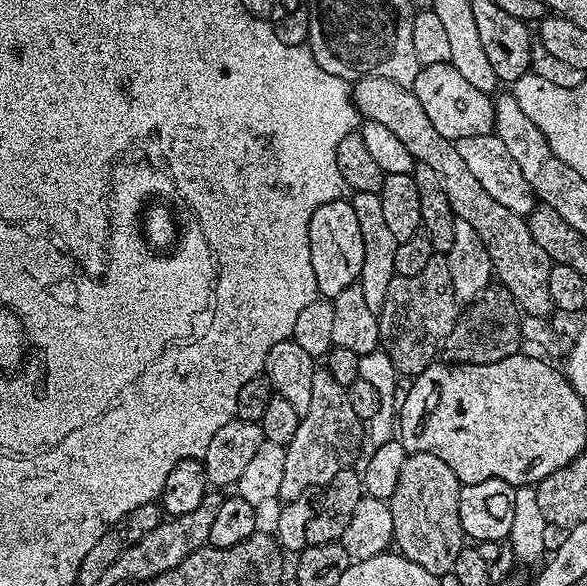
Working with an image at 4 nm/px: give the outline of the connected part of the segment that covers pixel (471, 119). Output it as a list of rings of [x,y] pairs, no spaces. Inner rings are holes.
[[[423,64],[416,74],[413,92],[432,122],[432,130],[444,138],[457,141],[460,138],[488,136],[494,131],[494,100],[491,93],[476,90],[449,64]]]

